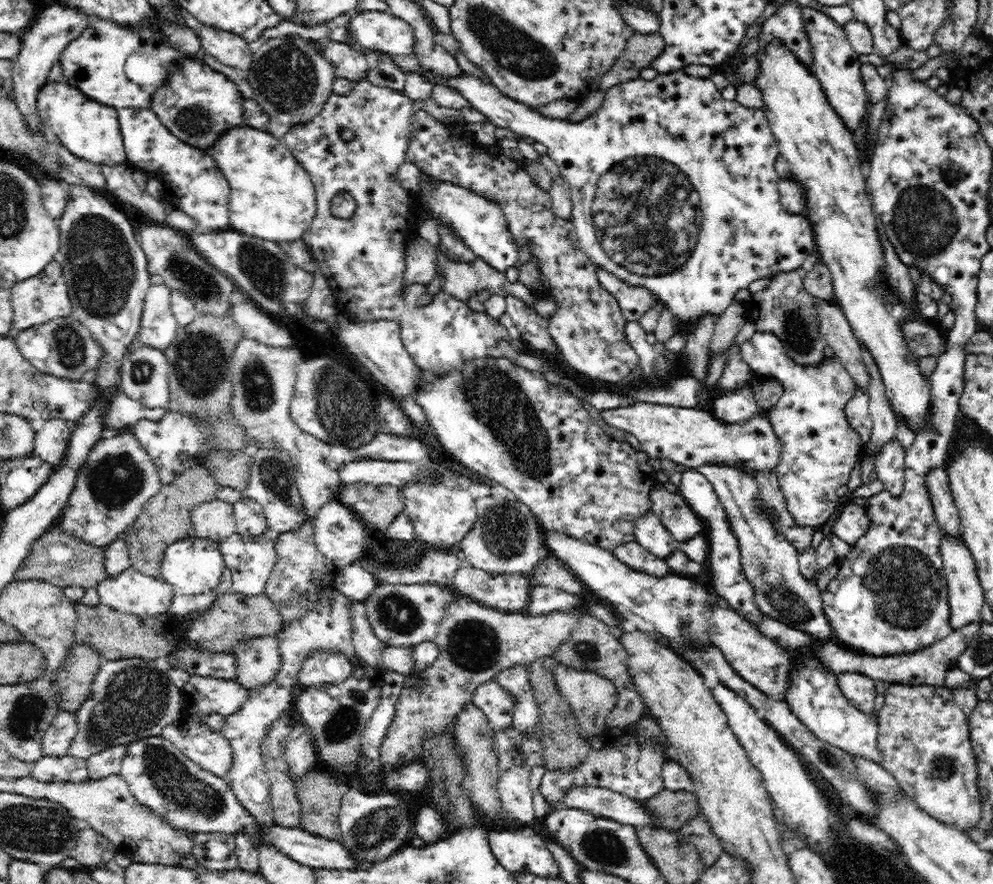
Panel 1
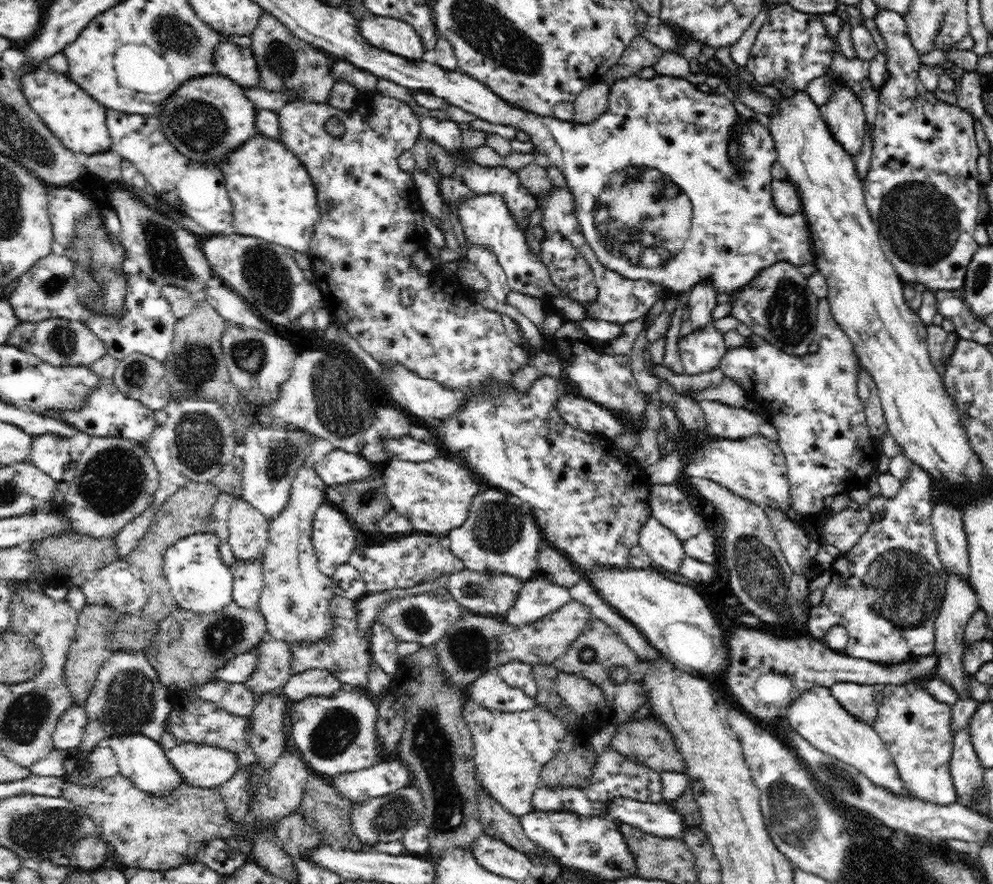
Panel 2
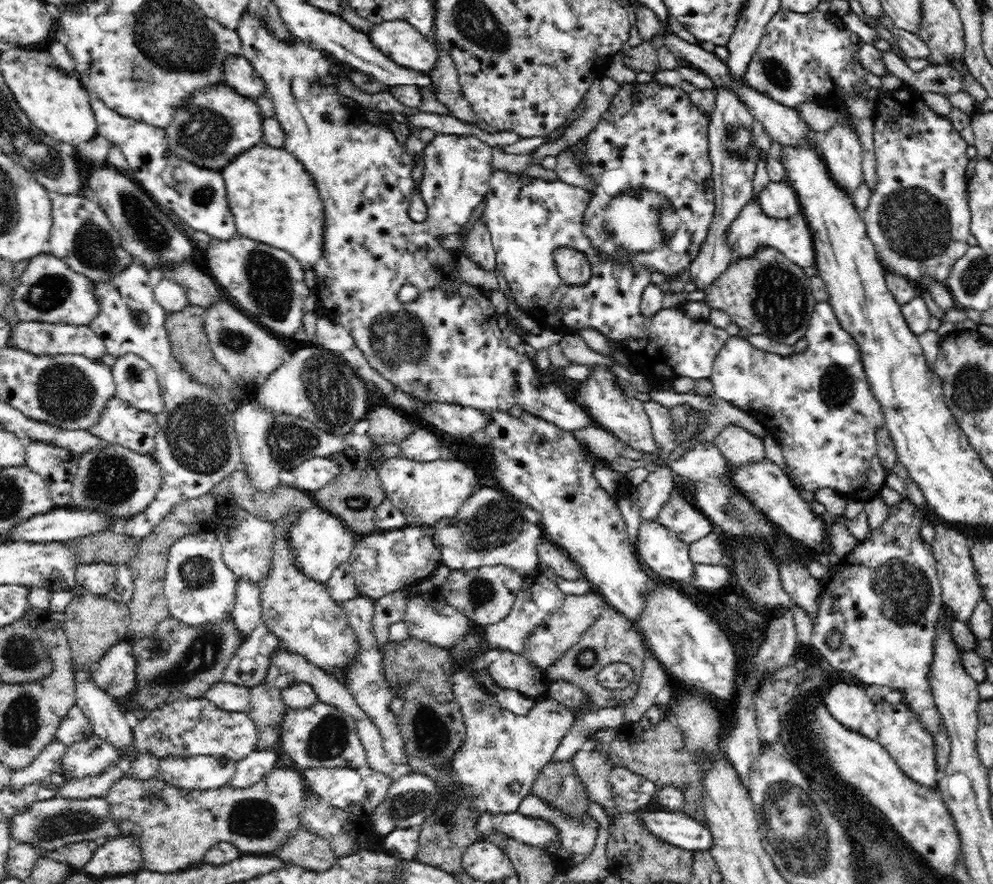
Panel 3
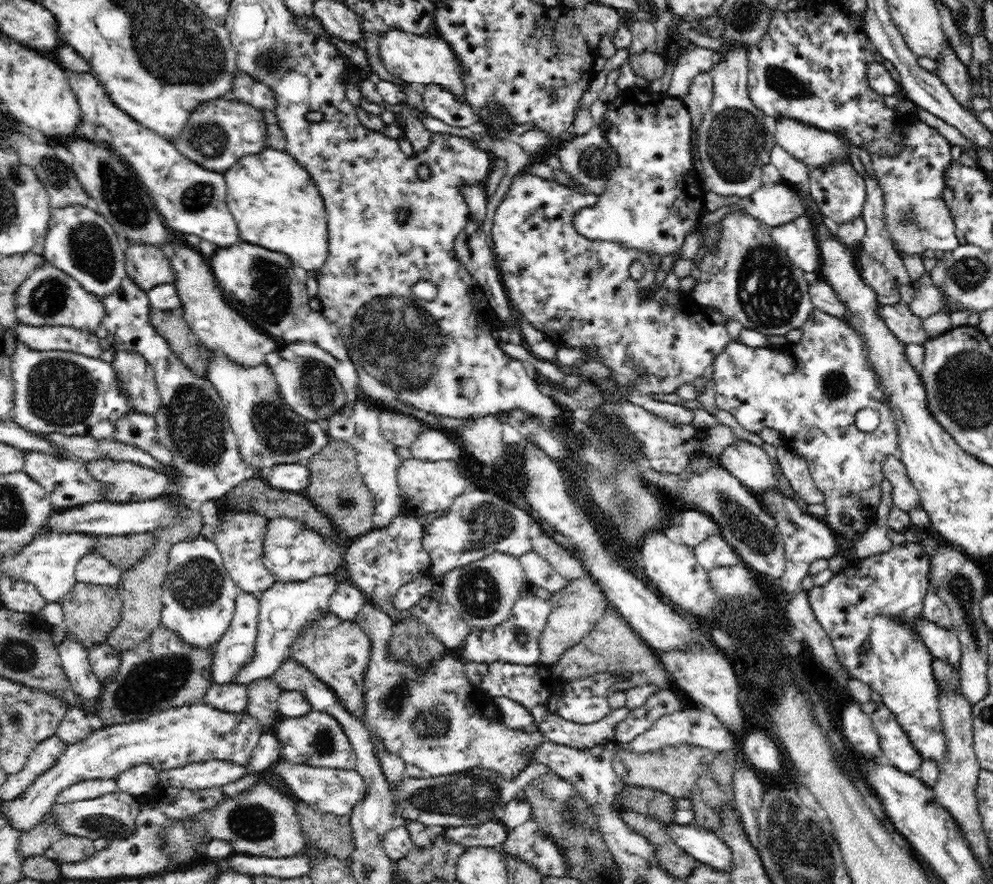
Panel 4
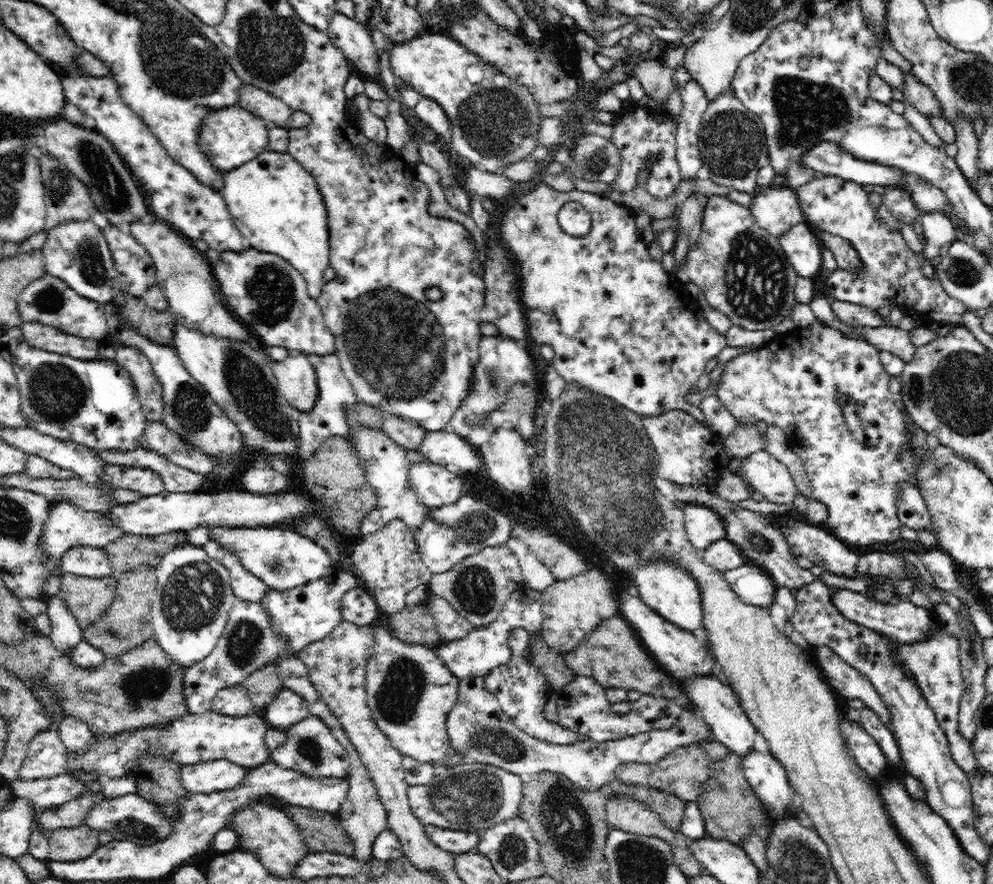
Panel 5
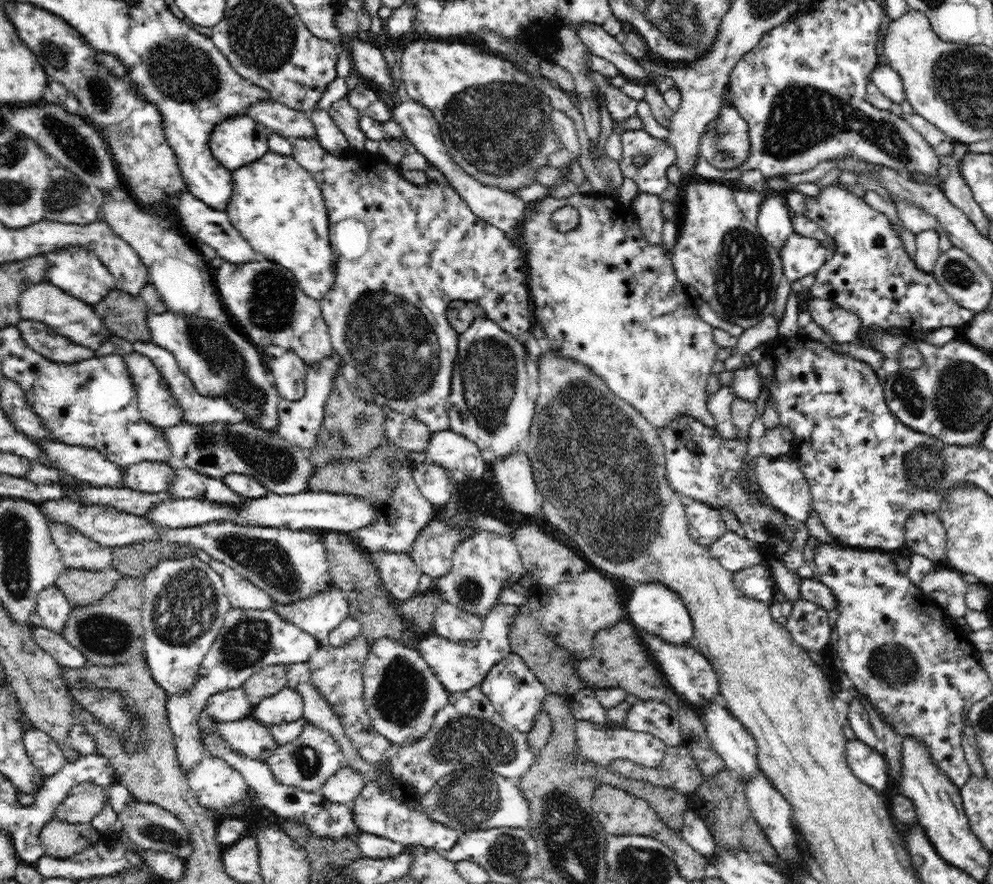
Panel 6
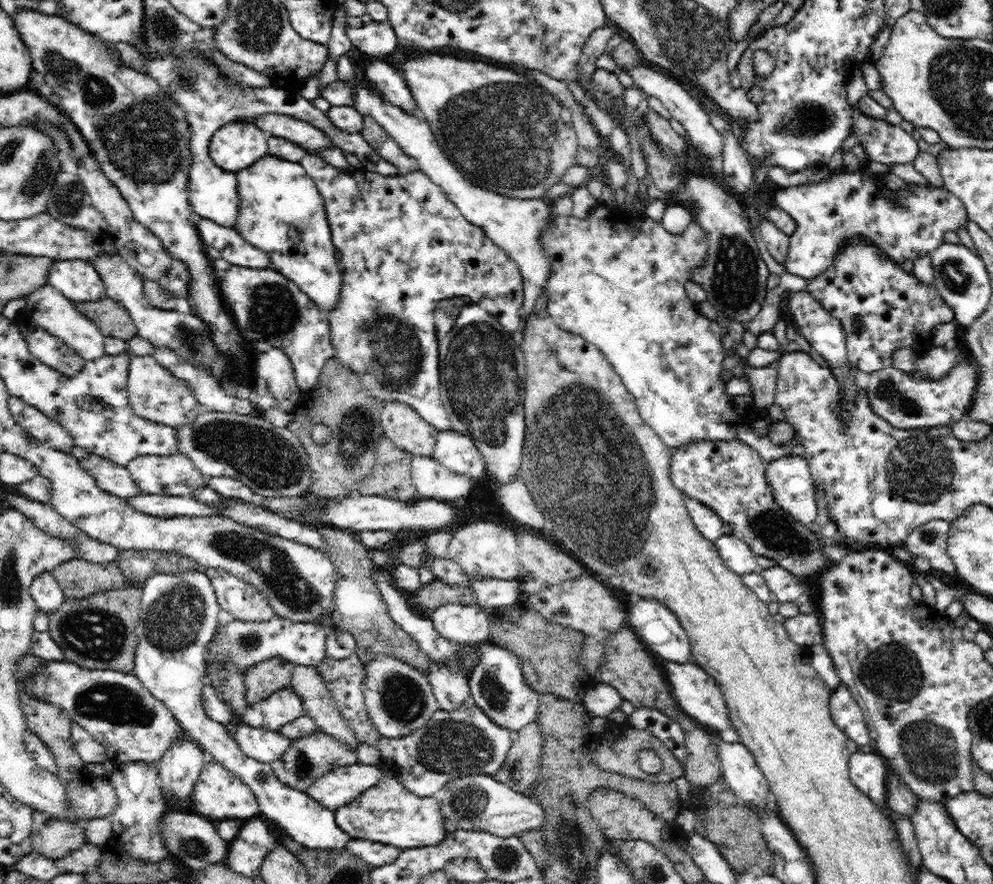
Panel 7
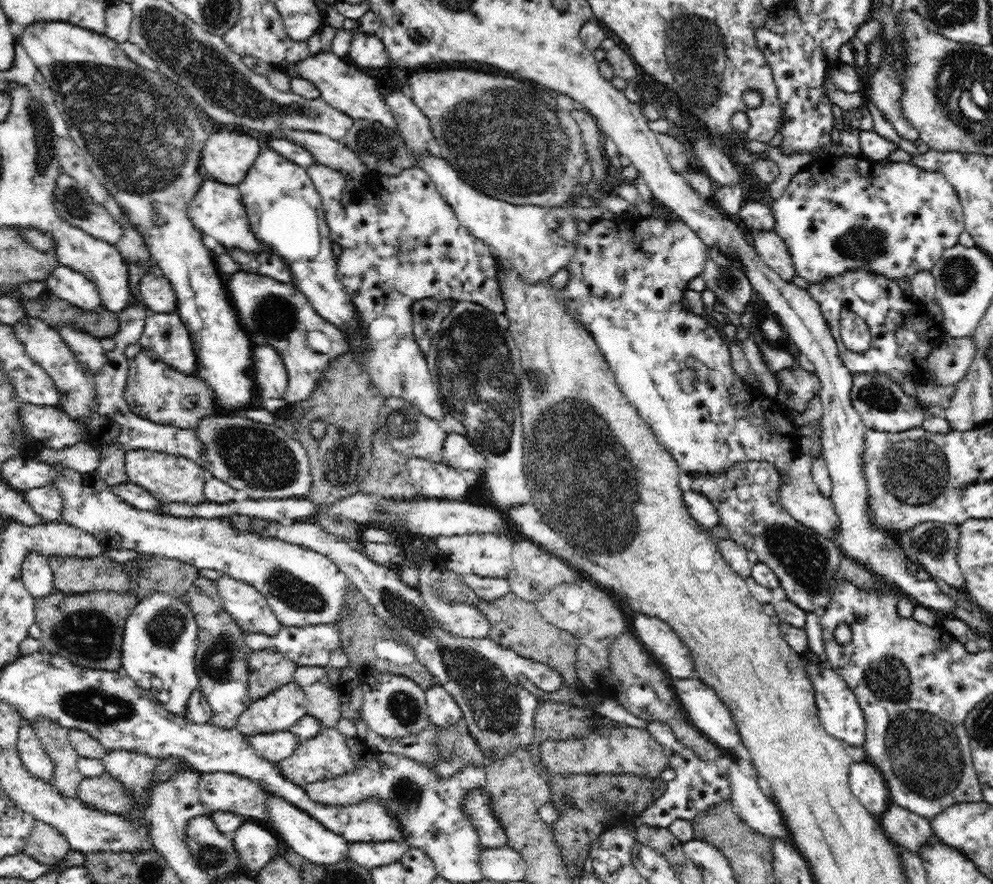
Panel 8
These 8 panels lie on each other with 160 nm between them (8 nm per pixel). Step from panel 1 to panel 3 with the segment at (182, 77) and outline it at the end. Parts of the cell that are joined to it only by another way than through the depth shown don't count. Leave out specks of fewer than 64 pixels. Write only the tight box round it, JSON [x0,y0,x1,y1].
[165,83,263,171]

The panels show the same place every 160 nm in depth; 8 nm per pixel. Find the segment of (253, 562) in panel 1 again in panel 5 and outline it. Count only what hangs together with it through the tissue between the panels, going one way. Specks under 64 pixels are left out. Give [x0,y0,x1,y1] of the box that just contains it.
[183,600,288,713]

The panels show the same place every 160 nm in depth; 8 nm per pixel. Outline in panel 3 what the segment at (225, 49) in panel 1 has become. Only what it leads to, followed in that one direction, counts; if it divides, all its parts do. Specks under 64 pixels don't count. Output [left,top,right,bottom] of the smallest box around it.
[223,55,267,100]

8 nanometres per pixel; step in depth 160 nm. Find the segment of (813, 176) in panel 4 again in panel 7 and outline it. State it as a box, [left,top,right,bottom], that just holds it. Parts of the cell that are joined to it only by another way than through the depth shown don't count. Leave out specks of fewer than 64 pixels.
[805,233,955,376]

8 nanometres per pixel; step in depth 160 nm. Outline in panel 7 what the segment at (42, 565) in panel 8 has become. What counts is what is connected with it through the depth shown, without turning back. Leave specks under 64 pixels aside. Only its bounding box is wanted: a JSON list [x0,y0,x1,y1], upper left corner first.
[30,572,66,615]

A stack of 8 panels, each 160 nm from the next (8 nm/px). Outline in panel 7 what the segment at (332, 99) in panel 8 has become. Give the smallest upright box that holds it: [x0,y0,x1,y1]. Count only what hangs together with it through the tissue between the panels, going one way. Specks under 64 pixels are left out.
[350,79,552,320]

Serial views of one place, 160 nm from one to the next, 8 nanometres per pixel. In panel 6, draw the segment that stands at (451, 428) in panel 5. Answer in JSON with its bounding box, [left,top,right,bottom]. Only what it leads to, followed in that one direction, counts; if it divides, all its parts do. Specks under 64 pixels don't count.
[447,317,536,460]

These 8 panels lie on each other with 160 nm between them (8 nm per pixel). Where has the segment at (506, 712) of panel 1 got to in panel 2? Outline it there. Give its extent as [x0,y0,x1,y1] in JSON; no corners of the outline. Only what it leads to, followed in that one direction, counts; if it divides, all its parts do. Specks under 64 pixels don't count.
[466,670,537,711]

